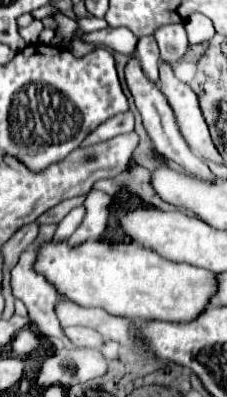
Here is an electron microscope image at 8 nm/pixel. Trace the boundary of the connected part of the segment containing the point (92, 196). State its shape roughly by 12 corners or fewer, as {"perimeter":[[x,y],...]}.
{"perimeter":[[92,190],[86,216],[68,244],[100,238],[108,224],[112,198]]}

